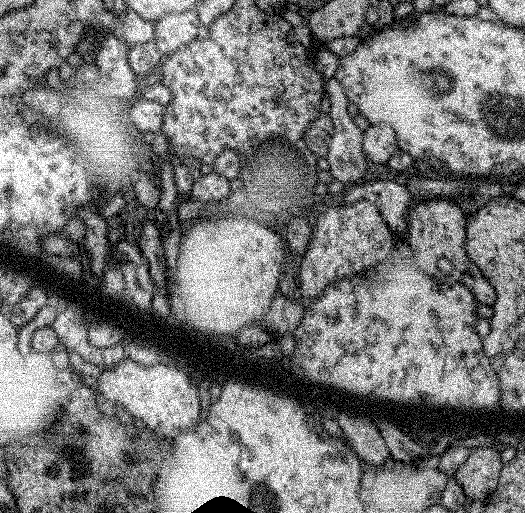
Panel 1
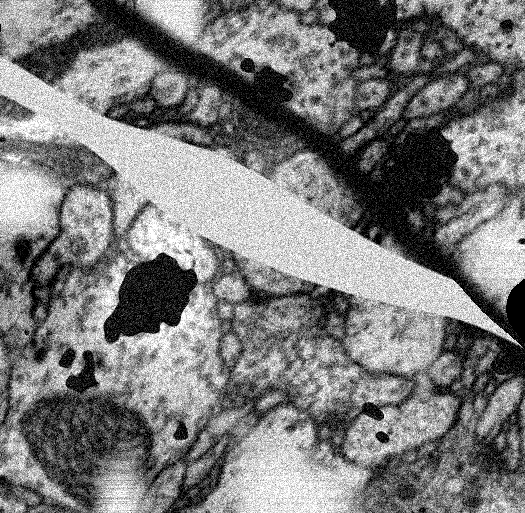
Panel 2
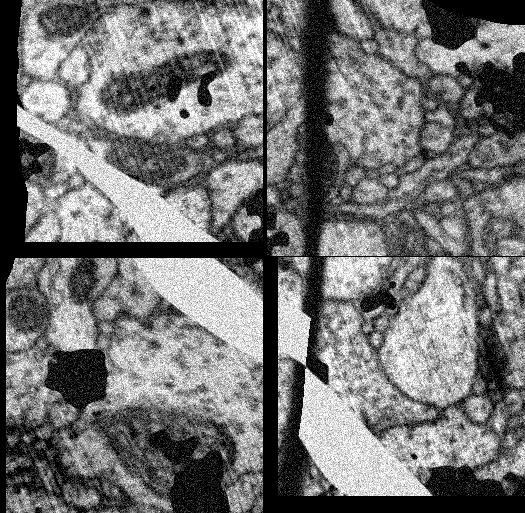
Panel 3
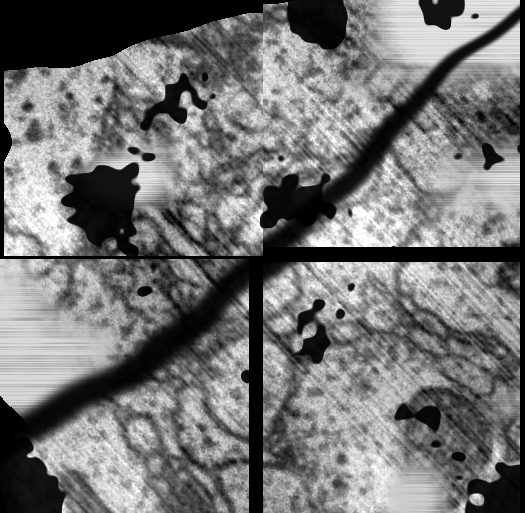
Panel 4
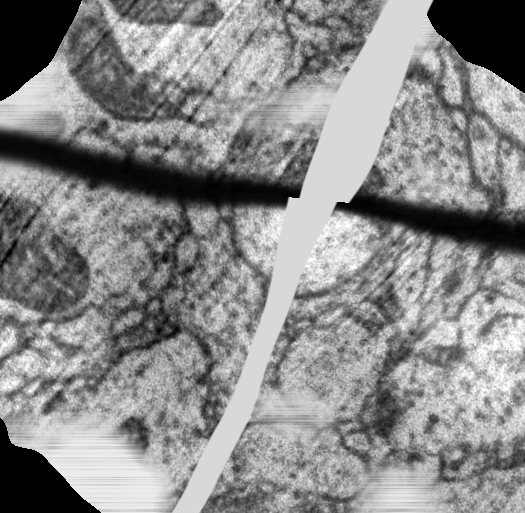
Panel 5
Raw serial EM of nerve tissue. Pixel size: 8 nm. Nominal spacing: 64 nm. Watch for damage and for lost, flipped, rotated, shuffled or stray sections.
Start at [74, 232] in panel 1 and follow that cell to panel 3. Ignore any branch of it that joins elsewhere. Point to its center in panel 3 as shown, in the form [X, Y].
[513, 251]

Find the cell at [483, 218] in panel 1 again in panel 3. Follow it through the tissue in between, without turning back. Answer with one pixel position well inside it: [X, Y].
[94, 237]

